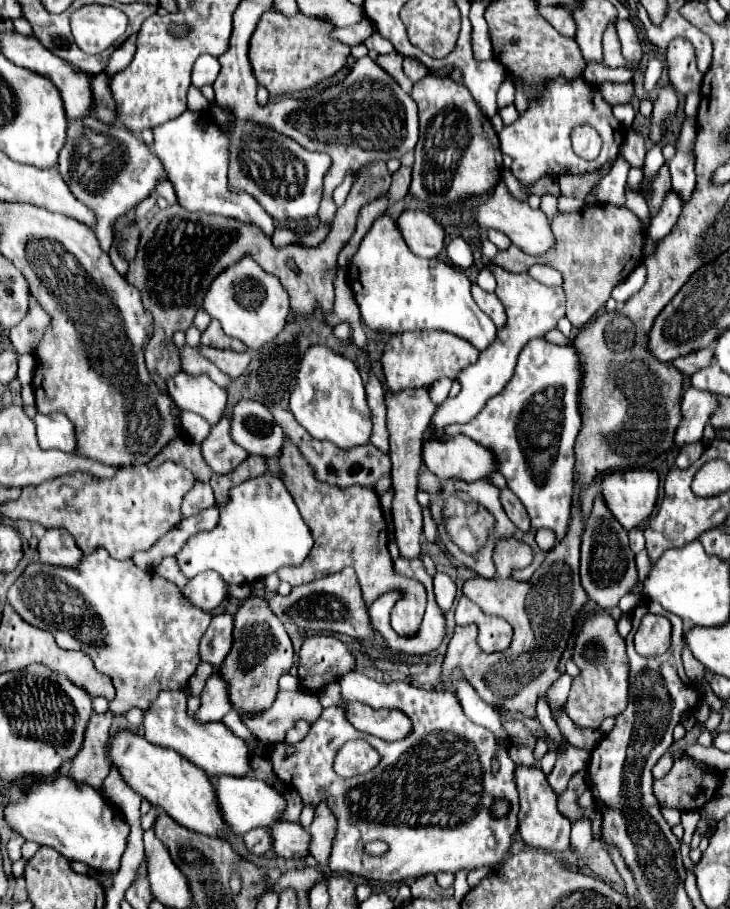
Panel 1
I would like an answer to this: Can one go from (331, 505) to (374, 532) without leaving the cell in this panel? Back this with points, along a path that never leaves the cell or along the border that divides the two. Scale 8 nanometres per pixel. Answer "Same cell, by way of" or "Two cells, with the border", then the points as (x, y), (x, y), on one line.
Same cell, by way of (356, 530)

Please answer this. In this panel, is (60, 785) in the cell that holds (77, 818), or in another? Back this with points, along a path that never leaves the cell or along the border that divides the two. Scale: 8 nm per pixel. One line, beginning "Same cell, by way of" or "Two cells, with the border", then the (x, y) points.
Same cell, by way of (68, 802)

